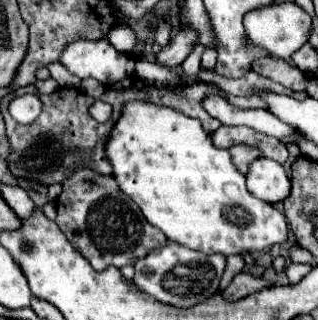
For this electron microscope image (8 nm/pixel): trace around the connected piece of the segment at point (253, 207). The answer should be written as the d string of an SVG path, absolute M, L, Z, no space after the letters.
M129 101L123 107L115 127L111 129L105 149L105 155L113 165L113 177L119 189L139 205L145 219L157 229L161 229L169 241L203 251L207 255L237 255L243 249L265 251L275 243L287 241L289 227L285 215L247 191L245 175L235 169L229 151L217 149L213 145L211 135L201 127L199 119L187 117L163 105L147 101Z

